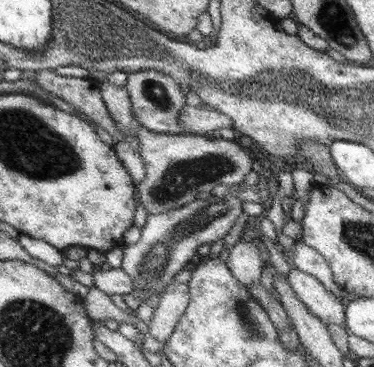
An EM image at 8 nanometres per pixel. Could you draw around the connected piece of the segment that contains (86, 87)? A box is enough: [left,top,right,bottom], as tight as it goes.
[35,70,122,141]

